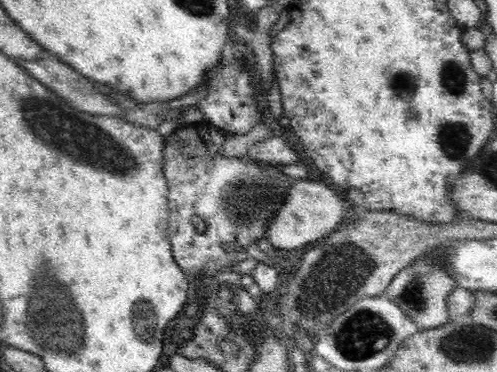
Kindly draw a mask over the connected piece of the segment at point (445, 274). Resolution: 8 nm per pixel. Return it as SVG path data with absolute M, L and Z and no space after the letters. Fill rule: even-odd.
M445 243L432 246L410 266L402 268L384 292L384 296L394 301L406 316L414 320L420 330L434 329L450 323L447 298L457 286L455 280L449 276L449 270L445 268L445 256L441 254L444 245Z

